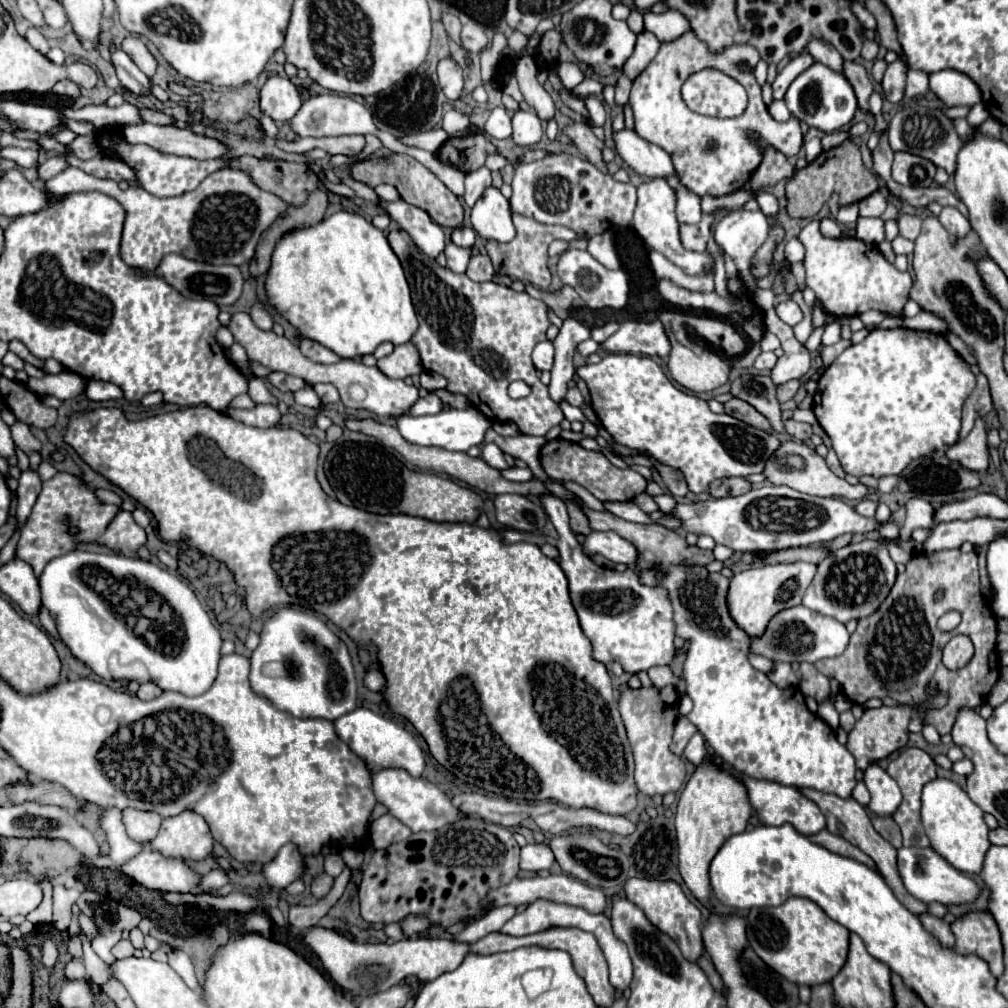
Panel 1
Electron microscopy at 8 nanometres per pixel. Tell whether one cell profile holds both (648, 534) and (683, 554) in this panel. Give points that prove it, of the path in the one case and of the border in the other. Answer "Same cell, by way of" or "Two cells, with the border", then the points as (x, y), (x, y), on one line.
Same cell, by way of (663, 548)

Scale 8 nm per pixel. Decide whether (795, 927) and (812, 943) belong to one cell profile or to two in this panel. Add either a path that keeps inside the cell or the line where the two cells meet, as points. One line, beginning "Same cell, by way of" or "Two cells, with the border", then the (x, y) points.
Same cell, by way of (795, 945), (808, 948)

